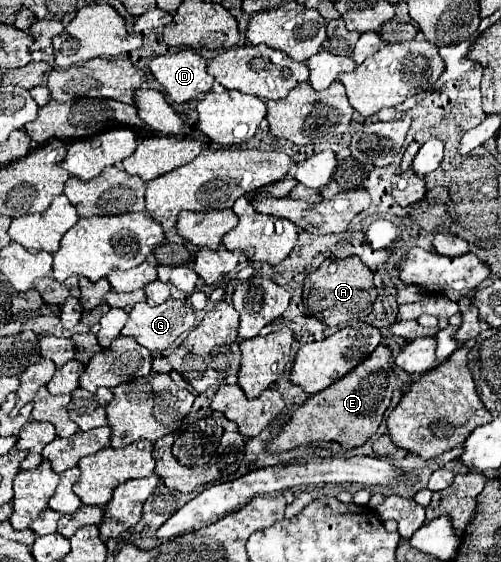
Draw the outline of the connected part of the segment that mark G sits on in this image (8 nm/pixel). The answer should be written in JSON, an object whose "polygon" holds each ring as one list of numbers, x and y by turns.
{"polygon":[[167,299,161,305,149,305,149,303,137,303,131,311,129,311,129,319,125,323,125,327,121,329,121,335,125,337,133,337,139,345,143,345,149,351,163,351,167,347,171,347,185,331,189,331,195,323,195,311,193,307,189,307,185,301,177,301,177,299]]}

